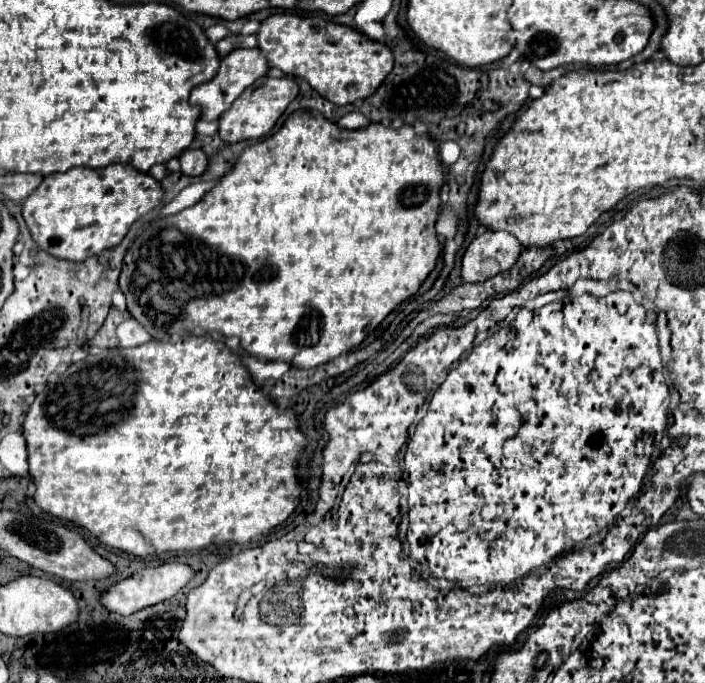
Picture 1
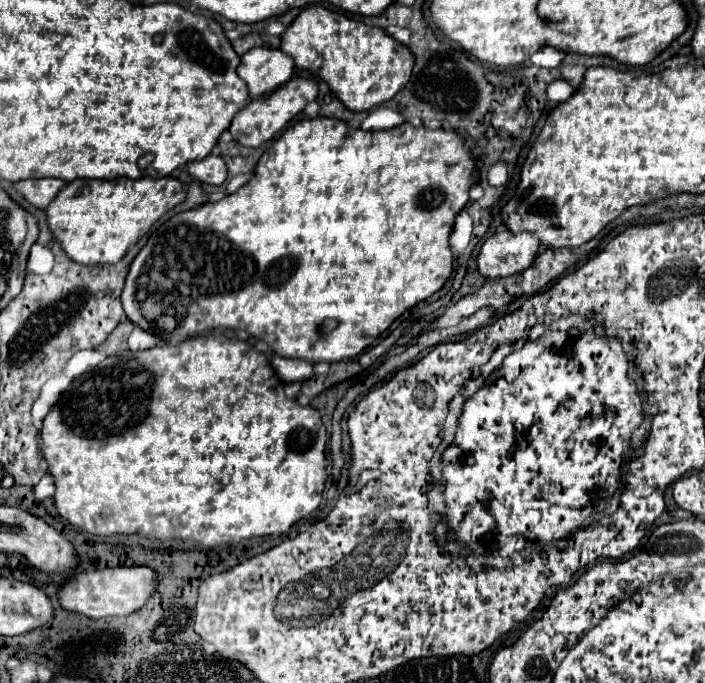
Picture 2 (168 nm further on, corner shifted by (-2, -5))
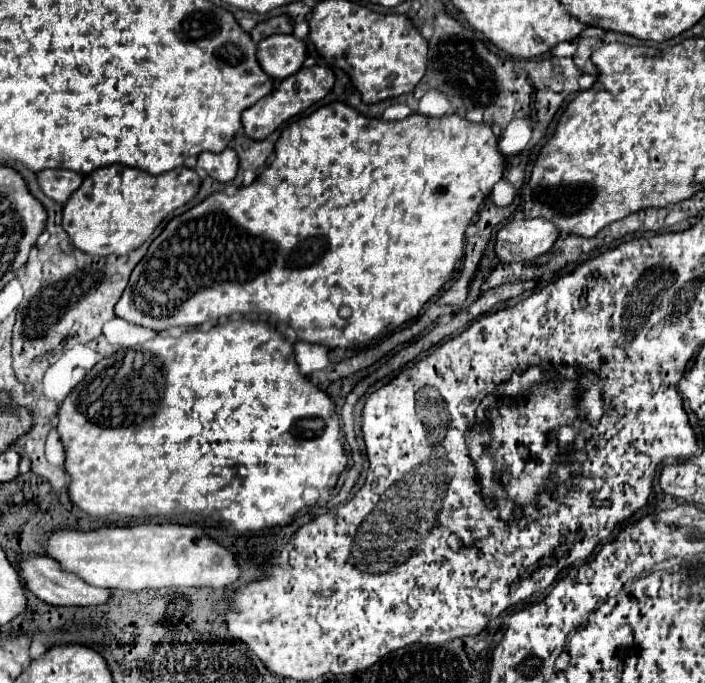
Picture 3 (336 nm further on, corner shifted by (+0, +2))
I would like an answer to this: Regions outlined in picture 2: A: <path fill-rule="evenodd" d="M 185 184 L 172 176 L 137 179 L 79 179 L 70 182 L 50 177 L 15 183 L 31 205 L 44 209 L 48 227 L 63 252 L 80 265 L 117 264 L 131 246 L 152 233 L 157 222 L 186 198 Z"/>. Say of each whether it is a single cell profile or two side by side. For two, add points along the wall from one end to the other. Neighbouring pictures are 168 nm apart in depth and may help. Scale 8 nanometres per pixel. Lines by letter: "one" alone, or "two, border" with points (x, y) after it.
A: two, border (69, 182), (55, 196), (45, 209)

